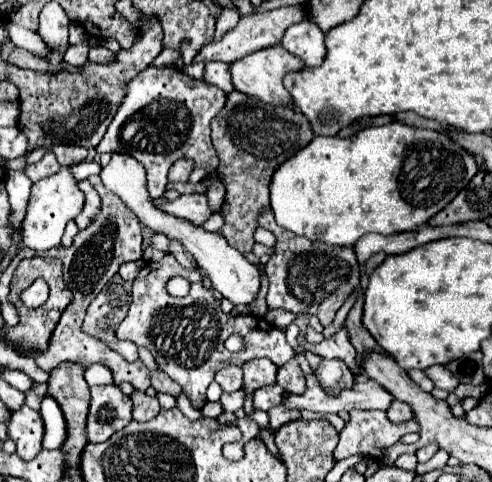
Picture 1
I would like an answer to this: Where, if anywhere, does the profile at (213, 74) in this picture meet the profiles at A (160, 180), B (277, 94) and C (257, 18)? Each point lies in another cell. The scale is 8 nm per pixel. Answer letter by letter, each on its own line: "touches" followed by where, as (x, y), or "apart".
A: touches (214, 85)
B: touches (231, 77)
C: touches (217, 60)

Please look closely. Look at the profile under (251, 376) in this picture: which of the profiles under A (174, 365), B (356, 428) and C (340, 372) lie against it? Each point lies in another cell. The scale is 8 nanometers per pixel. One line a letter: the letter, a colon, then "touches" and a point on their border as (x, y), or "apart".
A: touches (266, 358)
B: apart
C: apart

